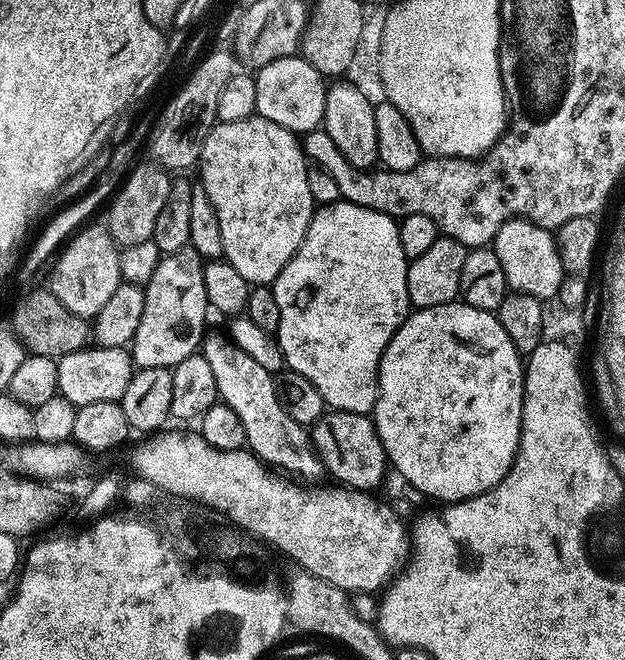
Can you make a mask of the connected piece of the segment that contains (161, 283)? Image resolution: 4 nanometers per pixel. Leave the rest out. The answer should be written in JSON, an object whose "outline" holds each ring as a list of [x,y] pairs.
{"outline":[[[185,246],[161,255],[148,284],[143,285],[144,313],[138,322],[134,343],[130,348],[137,369],[176,367],[182,358],[197,355],[206,334],[204,319],[210,313],[204,270],[204,257]]]}

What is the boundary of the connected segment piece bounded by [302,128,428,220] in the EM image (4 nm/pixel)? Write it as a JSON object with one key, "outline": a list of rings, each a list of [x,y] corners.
{"outline":[[[322,128],[307,133],[303,137],[302,147],[307,159],[323,166],[327,173],[334,178],[343,199],[352,201],[356,205],[376,209],[400,220],[410,214],[425,214],[425,216],[428,214],[428,212],[424,213],[424,208],[420,208],[420,180],[404,180],[404,174],[406,176],[420,176],[420,172],[416,172],[415,168],[412,167],[404,172],[380,168],[376,172],[354,167],[341,154],[340,148],[334,146],[333,139]]]}

